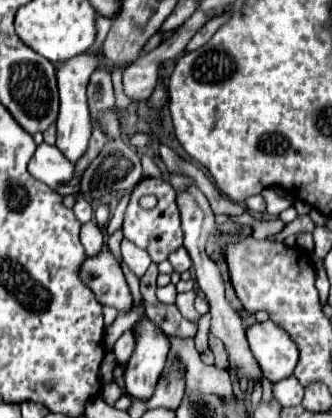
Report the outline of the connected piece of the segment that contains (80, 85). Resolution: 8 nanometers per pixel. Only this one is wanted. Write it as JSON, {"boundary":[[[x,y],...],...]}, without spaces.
{"boundary":[[[98,18],[98,36],[96,42],[92,46],[92,50],[88,50],[88,54],[80,54],[80,58],[72,58],[68,62],[62,62],[58,68],[58,90],[60,90],[60,116],[58,116],[58,140],[56,146],[58,150],[72,162],[76,164],[86,148],[88,148],[88,140],[92,134],[92,124],[90,124],[90,112],[88,112],[88,102],[86,102],[86,86],[90,80],[90,74],[94,72],[98,60],[96,60],[96,50],[102,46],[108,30],[110,30],[110,22],[108,18]]]}

